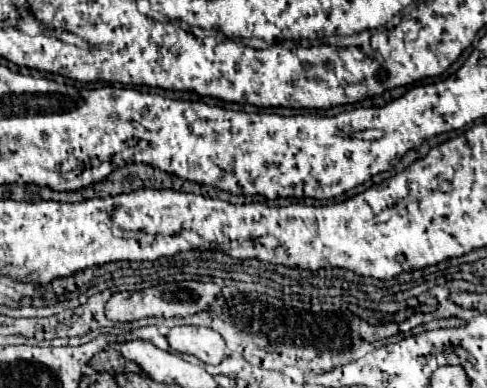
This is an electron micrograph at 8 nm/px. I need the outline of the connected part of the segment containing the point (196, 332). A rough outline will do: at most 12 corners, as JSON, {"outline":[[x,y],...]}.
{"outline":[[173,327],[173,351],[219,365],[227,355],[223,337],[209,327]]}

